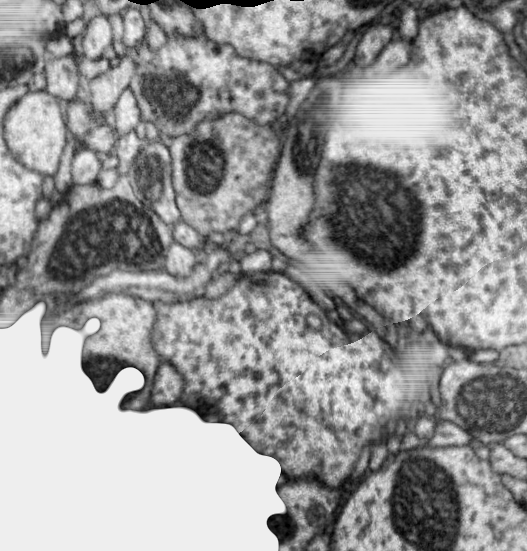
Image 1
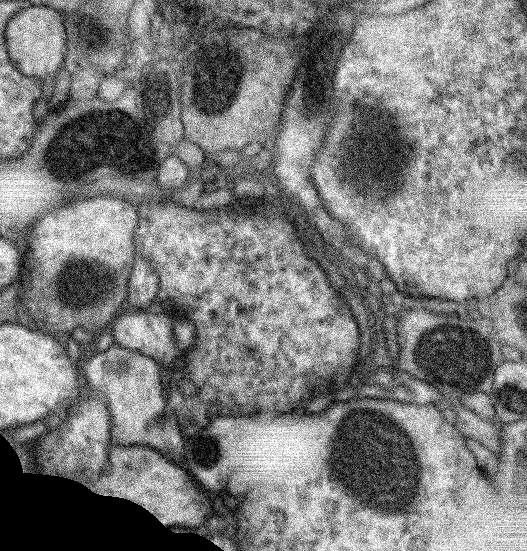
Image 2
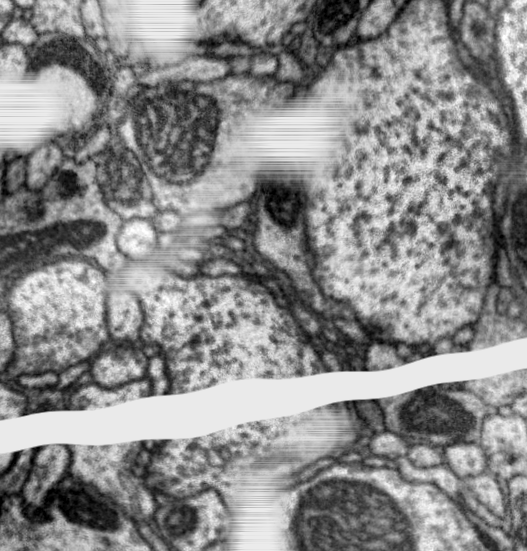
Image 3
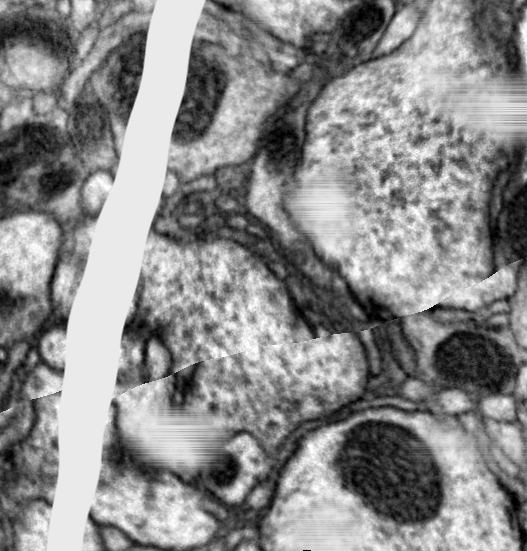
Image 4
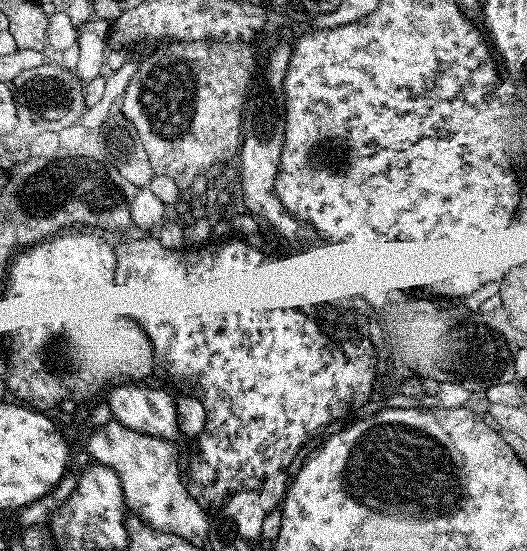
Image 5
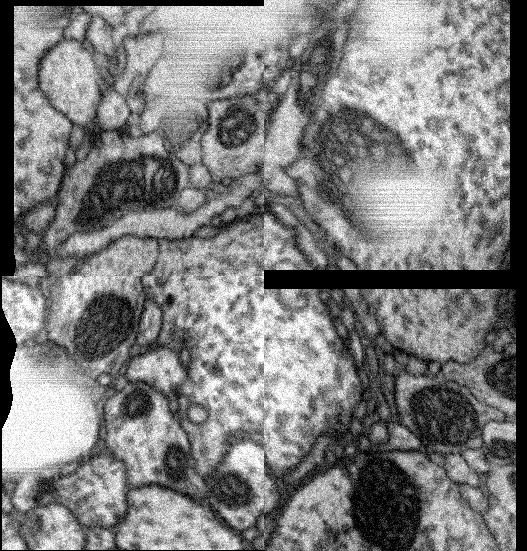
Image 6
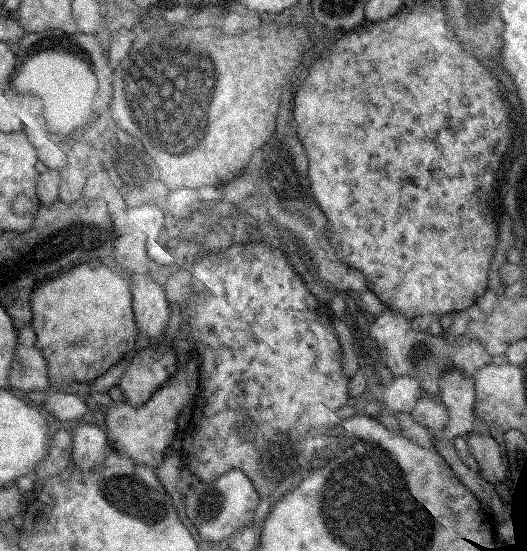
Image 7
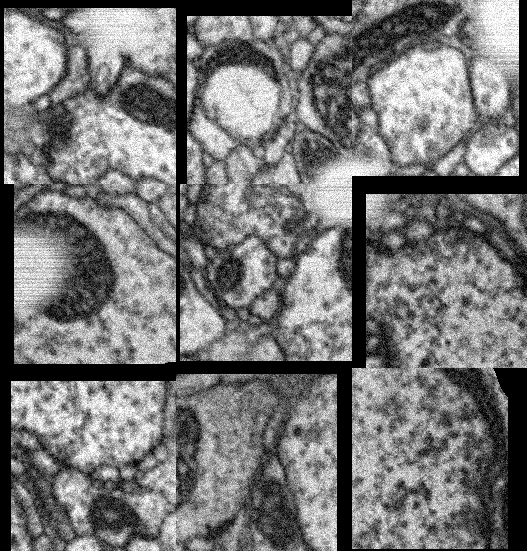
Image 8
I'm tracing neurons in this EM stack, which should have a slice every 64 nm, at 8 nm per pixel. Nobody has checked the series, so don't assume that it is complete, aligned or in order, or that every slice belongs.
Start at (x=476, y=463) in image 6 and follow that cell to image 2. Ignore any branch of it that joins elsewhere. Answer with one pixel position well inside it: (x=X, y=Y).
(x=481, y=404)

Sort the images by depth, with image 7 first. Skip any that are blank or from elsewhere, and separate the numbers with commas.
7, 8, 3, 4, 5, 2, 1, 6

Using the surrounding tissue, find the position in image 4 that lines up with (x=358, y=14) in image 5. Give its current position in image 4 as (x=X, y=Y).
(x=394, y=43)

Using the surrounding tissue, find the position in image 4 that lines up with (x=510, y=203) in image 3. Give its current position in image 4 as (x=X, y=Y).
(x=507, y=199)

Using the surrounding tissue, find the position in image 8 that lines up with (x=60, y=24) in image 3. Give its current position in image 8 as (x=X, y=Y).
(x=225, y=32)

